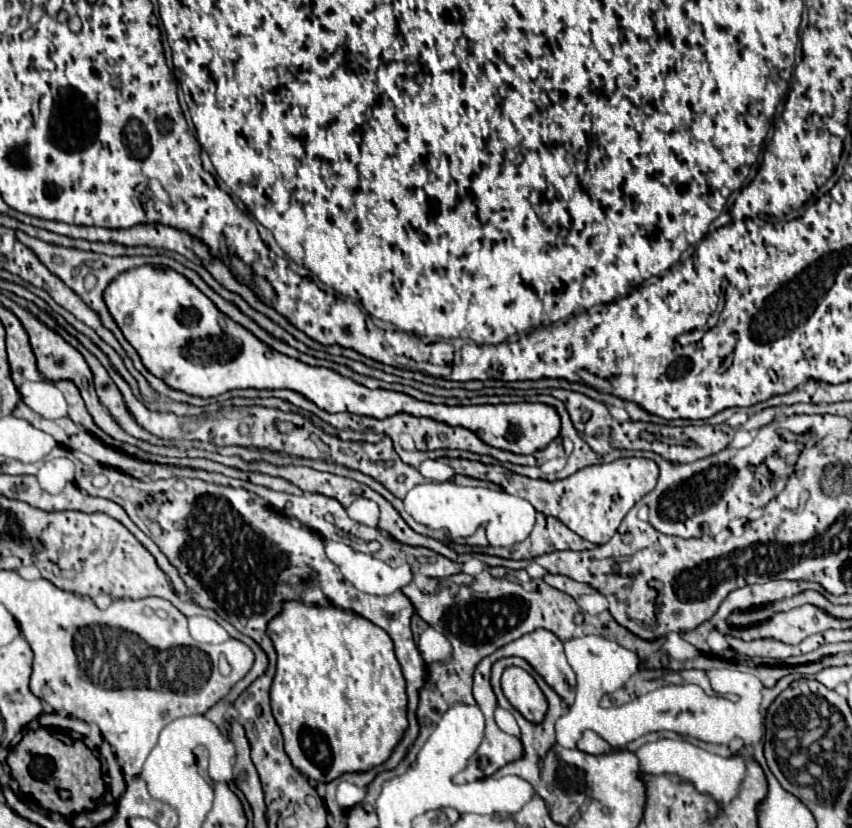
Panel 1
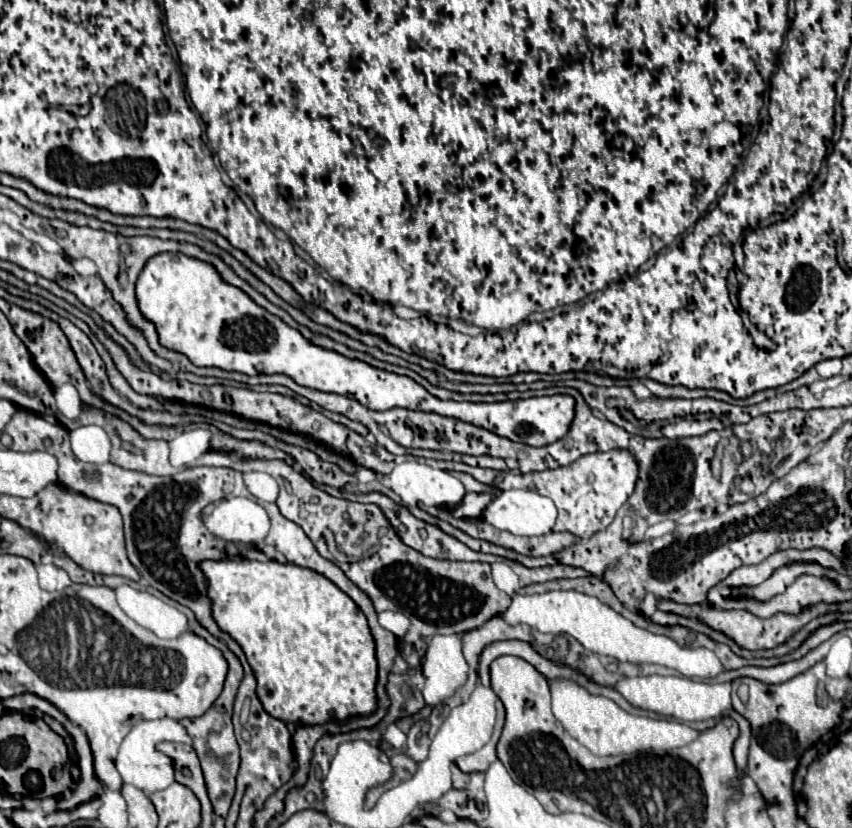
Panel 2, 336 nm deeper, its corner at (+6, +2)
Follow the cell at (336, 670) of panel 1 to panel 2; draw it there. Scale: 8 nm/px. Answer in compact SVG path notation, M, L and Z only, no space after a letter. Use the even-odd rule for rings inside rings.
M220 558L220 560L202 560L198 564L198 568L202 570L202 574L206 576L208 588L206 588L206 596L212 600L212 616L216 620L216 624L220 626L220 630L224 630L226 634L230 634L240 648L244 650L248 664L256 676L256 694L264 706L264 710L274 716L280 718L282 722L292 722L294 726L300 724L322 724L328 718L336 718L336 720L344 720L348 716L360 716L360 714L368 714L376 708L376 648L374 648L374 638L370 634L366 616L362 614L362 610L336 586L332 584L328 578L324 578L322 574L296 566L296 564L282 564L276 560L266 560L266 562L258 562L258 560L232 560L232 558Z

